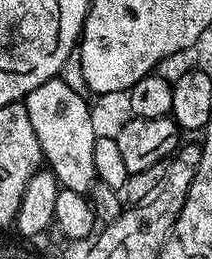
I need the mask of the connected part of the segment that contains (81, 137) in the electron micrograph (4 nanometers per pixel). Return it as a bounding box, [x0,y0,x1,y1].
[23,76,97,195]

